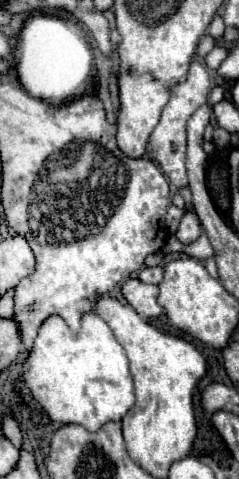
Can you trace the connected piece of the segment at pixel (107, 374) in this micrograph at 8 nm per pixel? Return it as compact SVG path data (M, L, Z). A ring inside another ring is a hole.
M86 312L80 322L82 328L76 334L56 314L42 322L34 346L22 364L24 382L54 422L80 424L96 432L108 420L120 422L134 406L134 382L124 348L120 348L108 324L94 312Z

